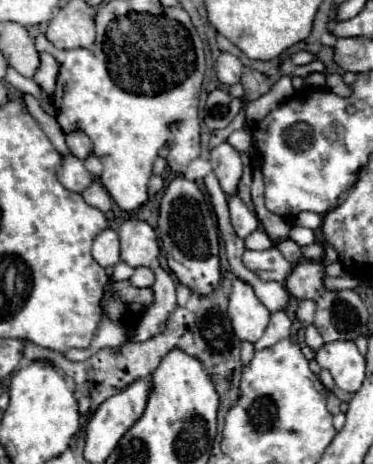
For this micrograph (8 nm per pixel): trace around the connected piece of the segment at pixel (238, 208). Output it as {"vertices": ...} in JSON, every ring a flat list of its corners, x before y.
{"vertices":[[238,194,228,196,228,206,230,206,230,218,232,218,232,226,236,230,236,234,240,238,246,238,250,232,254,232,258,228,258,218,256,214,240,200]]}

